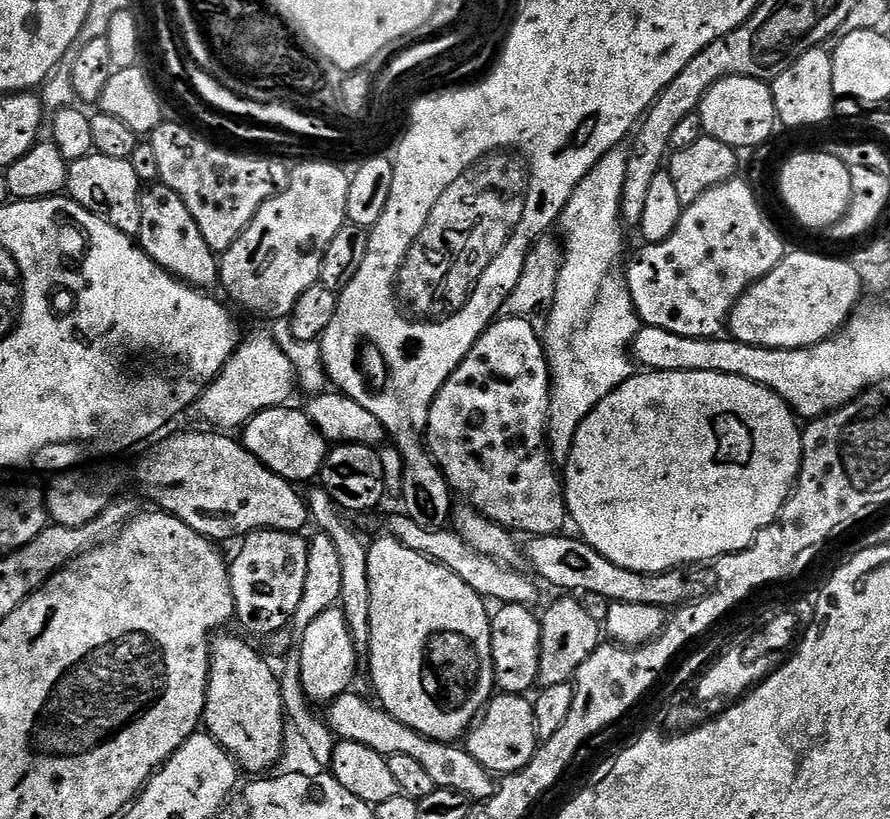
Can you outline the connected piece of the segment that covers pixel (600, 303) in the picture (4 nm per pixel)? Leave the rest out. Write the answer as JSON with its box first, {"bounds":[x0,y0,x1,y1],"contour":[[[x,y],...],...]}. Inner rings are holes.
{"bounds":[543,150,640,461],"contour":[[[624,150],[607,152],[600,161],[586,174],[574,190],[570,202],[565,206],[558,221],[559,235],[562,237],[564,261],[559,274],[554,302],[547,313],[548,329],[543,329],[544,355],[548,358],[550,373],[550,403],[548,405],[548,446],[553,461],[567,461],[574,434],[578,426],[622,382],[634,374],[634,361],[630,355],[632,339],[640,333],[640,317],[630,298],[625,277],[616,273],[616,267],[624,256],[625,225],[620,219],[622,186],[626,182],[626,162],[628,153]]]}

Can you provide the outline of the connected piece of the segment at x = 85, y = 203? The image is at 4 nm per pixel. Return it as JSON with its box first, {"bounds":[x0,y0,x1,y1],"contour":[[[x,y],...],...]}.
{"bounds":[67,152,142,238],"contour":[[[93,152],[86,158],[71,161],[68,166],[67,195],[76,200],[90,214],[98,214],[114,230],[122,230],[122,234],[136,238],[140,235],[142,214],[140,213],[140,193],[142,185],[138,174],[134,174],[131,160],[122,158],[106,158]]]}

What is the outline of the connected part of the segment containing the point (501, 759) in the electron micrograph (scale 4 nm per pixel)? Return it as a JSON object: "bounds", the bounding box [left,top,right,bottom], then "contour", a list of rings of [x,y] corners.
{"bounds":[466,694,538,774],"contour":[[[496,694],[467,733],[466,747],[486,771],[493,774],[521,772],[534,758],[538,741],[532,700],[524,694]]]}

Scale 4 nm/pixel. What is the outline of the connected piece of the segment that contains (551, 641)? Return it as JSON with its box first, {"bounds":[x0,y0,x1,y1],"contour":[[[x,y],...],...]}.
{"bounds":[537,594,602,688],"contour":[[[564,594],[549,606],[540,616],[540,657],[538,658],[537,685],[540,688],[553,688],[569,683],[576,672],[594,654],[602,643],[602,624],[588,613],[583,599],[572,594]]]}

